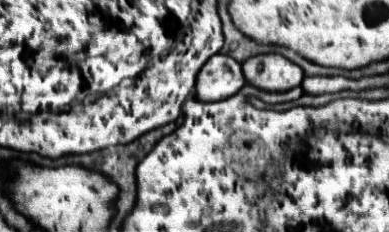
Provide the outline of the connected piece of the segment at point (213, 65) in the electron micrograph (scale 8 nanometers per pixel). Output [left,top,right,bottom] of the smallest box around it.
[193,55,245,101]

